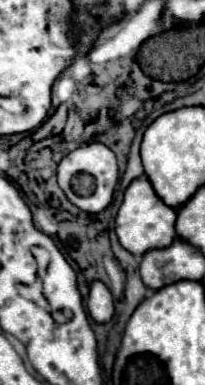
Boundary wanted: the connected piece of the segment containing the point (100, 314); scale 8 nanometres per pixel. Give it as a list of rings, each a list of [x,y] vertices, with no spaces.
[[[103,282],[91,284],[91,292],[87,298],[87,310],[89,310],[91,318],[99,324],[105,324],[113,318],[113,312],[115,312],[113,298],[111,298],[111,292],[107,290],[107,286]]]

